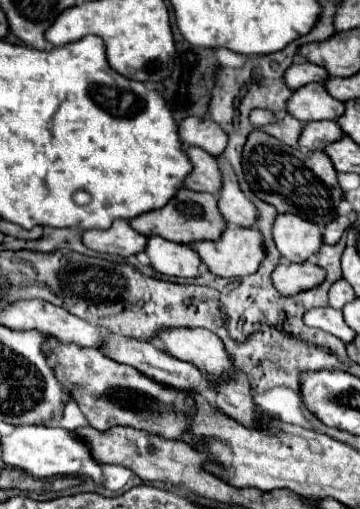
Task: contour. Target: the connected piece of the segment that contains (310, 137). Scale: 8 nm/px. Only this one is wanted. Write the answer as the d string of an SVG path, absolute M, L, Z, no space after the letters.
M307 122L305 130L299 138L299 146L303 152L313 152L313 150L325 150L329 144L337 142L343 138L343 130L337 122Z

